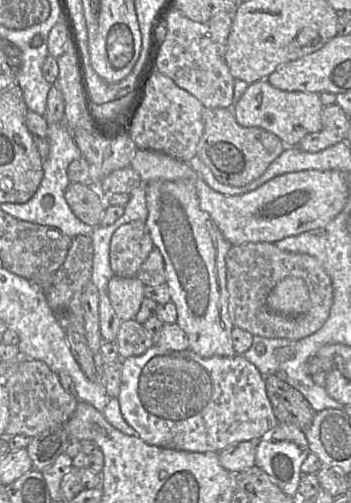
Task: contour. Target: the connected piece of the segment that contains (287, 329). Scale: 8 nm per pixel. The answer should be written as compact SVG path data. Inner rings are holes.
M248 242L232 245L226 255L226 269L230 319L234 326L253 336L298 340L318 331L329 316L333 300L332 282L321 263L311 255L284 251L270 242ZM286 277L300 278L305 282L311 301L307 312L290 317L272 312L267 307L268 295Z

